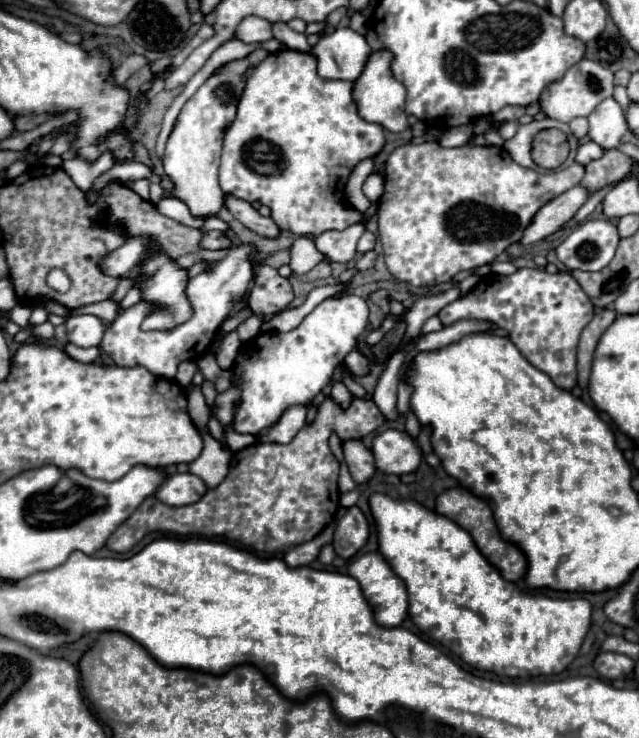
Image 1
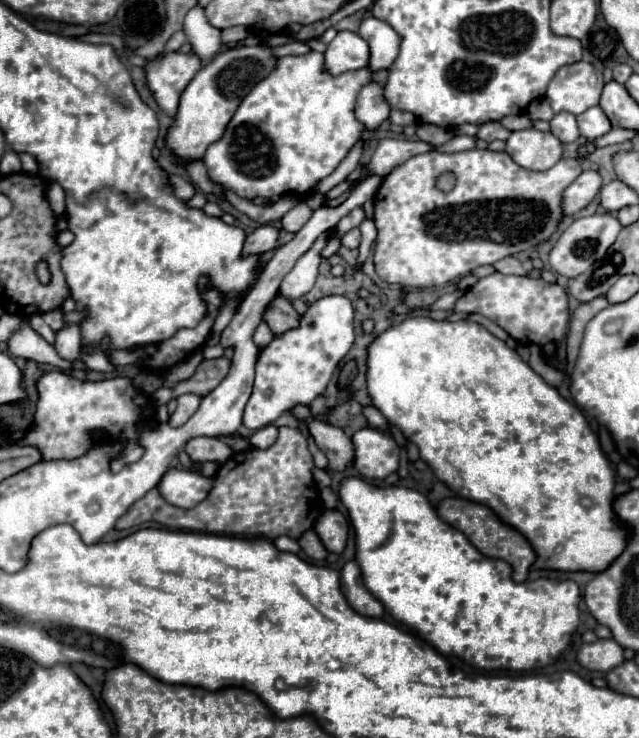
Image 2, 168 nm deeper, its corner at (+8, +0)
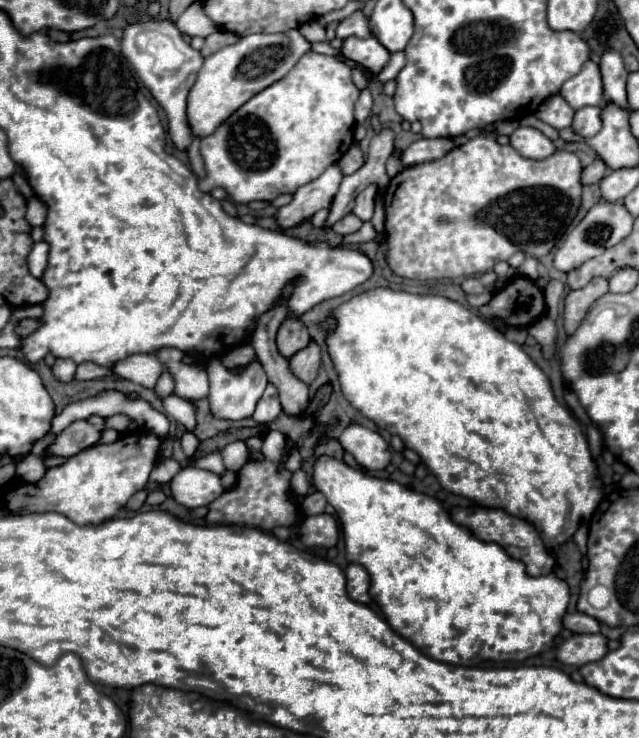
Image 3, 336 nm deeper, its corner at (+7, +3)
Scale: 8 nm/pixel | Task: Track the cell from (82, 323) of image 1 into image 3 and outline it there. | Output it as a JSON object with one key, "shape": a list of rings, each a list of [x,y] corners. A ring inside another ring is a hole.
{"shape":[[[56,360],[56,364],[52,366],[52,374],[58,382],[68,384],[74,380],[74,372],[76,372],[76,364],[72,360]]]}

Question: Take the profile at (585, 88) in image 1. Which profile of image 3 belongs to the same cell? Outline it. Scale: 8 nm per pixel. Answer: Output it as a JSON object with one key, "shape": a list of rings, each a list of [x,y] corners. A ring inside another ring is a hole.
{"shape":[[[586,60],[582,70],[562,84],[560,96],[574,110],[584,108],[584,106],[602,106],[604,104],[604,88],[602,88],[598,64],[592,60]]]}

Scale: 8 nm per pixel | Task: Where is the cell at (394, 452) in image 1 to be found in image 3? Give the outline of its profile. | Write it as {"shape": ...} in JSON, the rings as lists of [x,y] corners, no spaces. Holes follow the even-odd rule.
{"shape":[[[350,424],[340,434],[338,442],[368,470],[384,470],[390,464],[390,446],[378,432],[360,424]]]}

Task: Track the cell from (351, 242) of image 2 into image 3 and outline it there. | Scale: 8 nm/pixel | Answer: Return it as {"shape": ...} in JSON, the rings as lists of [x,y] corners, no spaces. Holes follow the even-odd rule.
{"shape":[[[348,214],[348,216],[344,216],[342,220],[338,220],[338,222],[332,226],[332,230],[344,236],[344,234],[352,234],[352,232],[360,230],[360,226],[362,226],[362,220],[356,218],[354,214]]]}

